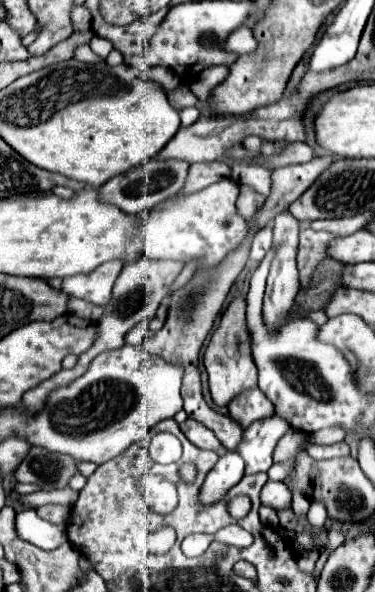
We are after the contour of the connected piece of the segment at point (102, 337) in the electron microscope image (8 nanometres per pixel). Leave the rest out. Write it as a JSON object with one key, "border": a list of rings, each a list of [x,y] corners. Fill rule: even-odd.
{"border":[[[141,256],[139,260],[133,260],[131,264],[125,264],[123,270],[121,270],[121,274],[119,274],[119,278],[117,278],[117,282],[115,282],[111,300],[107,302],[107,306],[103,306],[103,316],[101,316],[99,322],[97,322],[99,332],[97,332],[95,344],[91,344],[91,348],[79,356],[75,368],[71,368],[71,370],[59,370],[55,376],[47,378],[43,384],[37,384],[35,388],[27,390],[27,392],[23,394],[23,400],[21,400],[21,404],[27,408],[27,412],[31,414],[31,412],[39,410],[39,408],[45,404],[45,400],[47,400],[47,396],[49,396],[51,390],[55,390],[55,388],[59,388],[59,386],[63,386],[63,384],[69,384],[69,382],[75,380],[75,378],[79,378],[79,376],[87,370],[89,362],[91,362],[97,354],[101,354],[101,352],[105,352],[105,350],[121,348],[121,346],[125,344],[123,336],[125,336],[137,322],[155,318],[155,312],[157,312],[161,300],[169,294],[169,288],[171,288],[171,284],[175,282],[175,278],[179,276],[179,272],[183,270],[183,266],[185,266],[185,264],[175,264],[173,260],[147,260],[147,256]]]}

